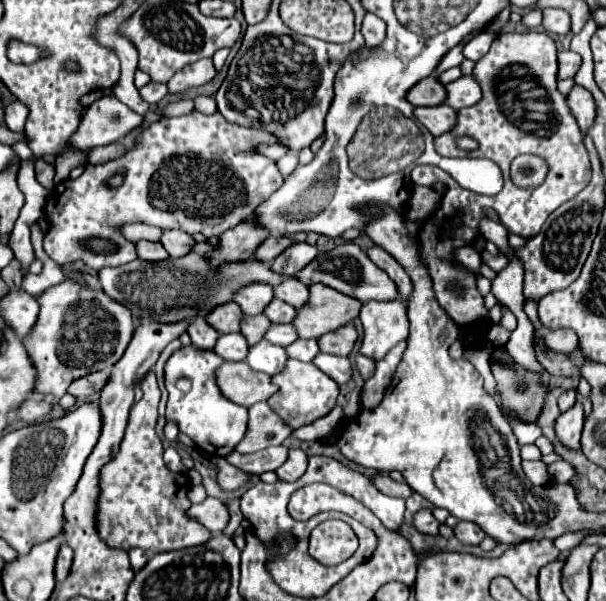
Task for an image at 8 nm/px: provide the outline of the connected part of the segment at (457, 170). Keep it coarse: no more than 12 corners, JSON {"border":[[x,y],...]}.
{"border":[[421,126],[425,152],[419,164],[447,170],[461,188],[495,196],[501,168],[487,158],[443,158]]}

